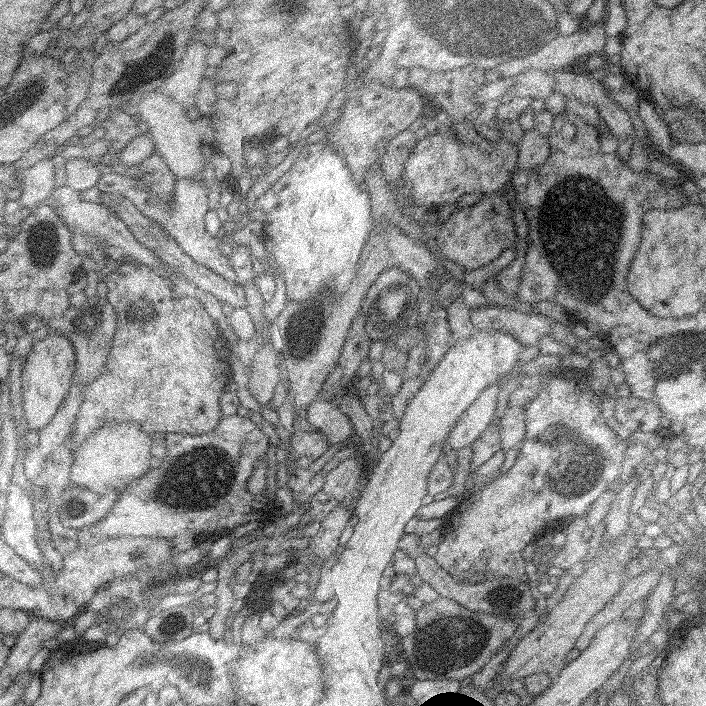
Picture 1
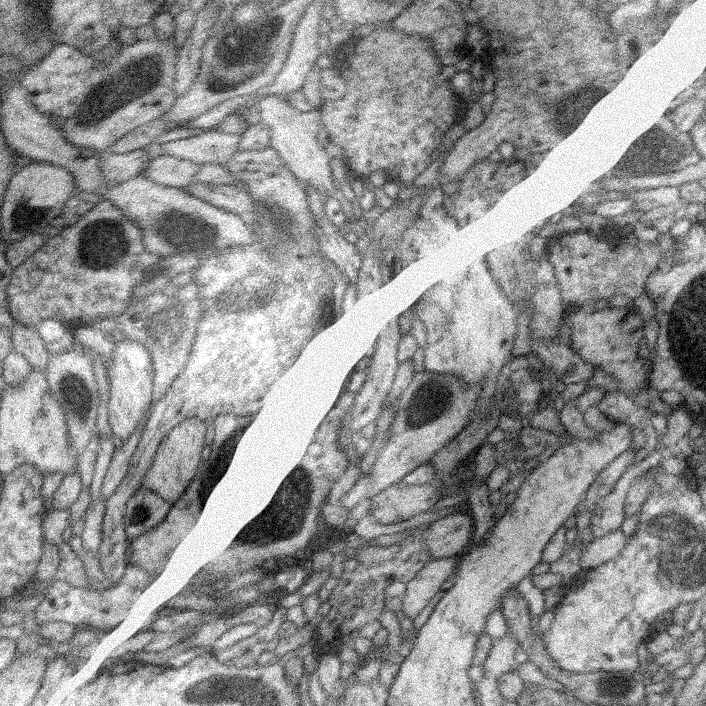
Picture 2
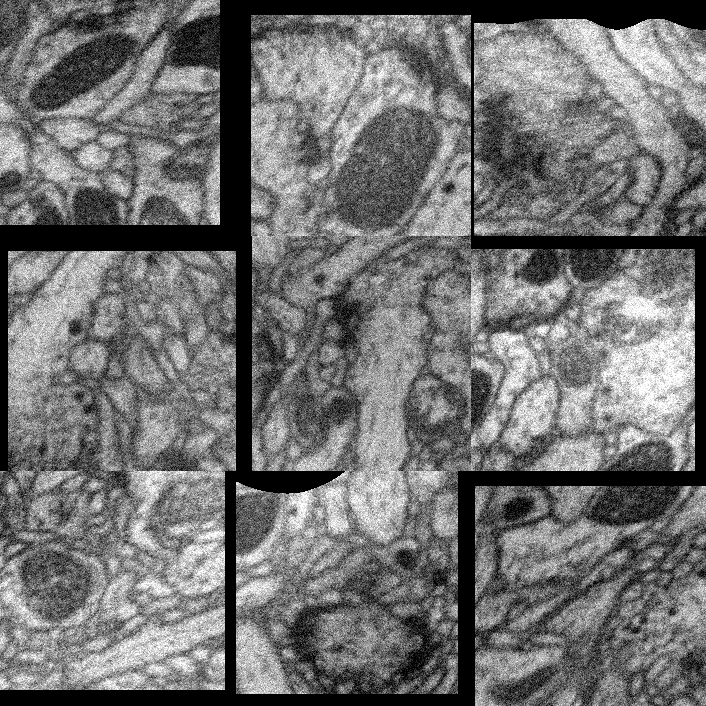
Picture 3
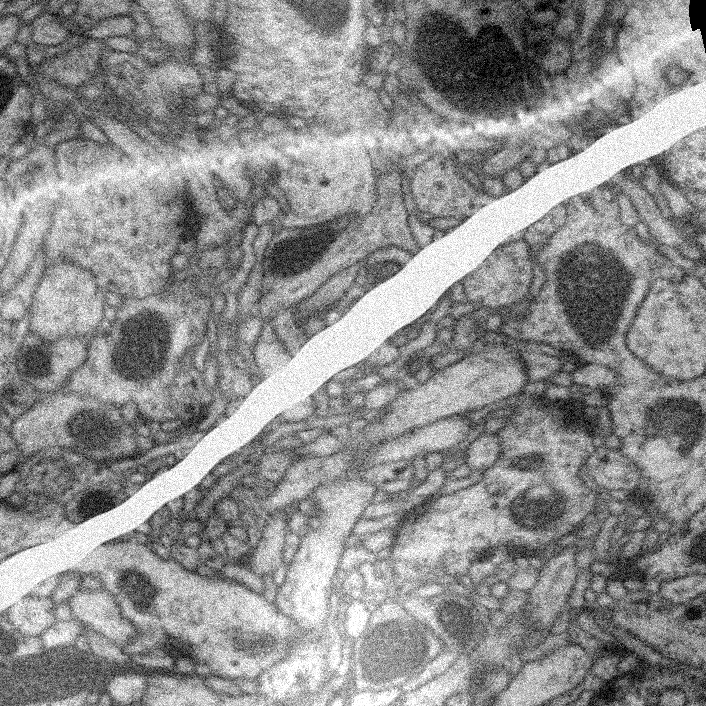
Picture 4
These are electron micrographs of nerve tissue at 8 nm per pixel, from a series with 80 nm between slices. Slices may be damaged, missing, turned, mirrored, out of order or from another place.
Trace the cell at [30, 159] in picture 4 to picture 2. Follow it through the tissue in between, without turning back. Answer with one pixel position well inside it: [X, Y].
[168, 330]

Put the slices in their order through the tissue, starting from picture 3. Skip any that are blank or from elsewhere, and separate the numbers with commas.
3, 2, 1, 4

